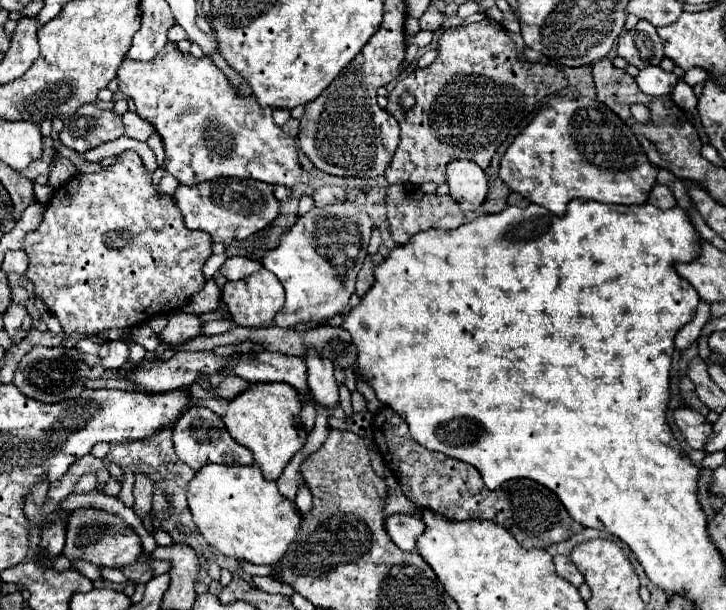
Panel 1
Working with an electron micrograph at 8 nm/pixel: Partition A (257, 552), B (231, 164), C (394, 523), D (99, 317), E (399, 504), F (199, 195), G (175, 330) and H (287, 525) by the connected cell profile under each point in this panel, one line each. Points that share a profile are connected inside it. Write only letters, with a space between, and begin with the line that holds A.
A H
B
C
D
E
F
G

